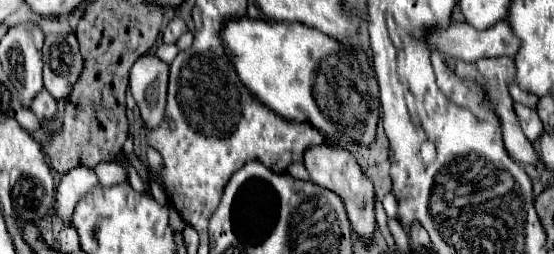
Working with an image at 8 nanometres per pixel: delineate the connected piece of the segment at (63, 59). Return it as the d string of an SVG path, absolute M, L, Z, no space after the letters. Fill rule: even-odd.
M47 35L43 45L43 63L45 87L55 99L67 99L83 69L77 35Z

